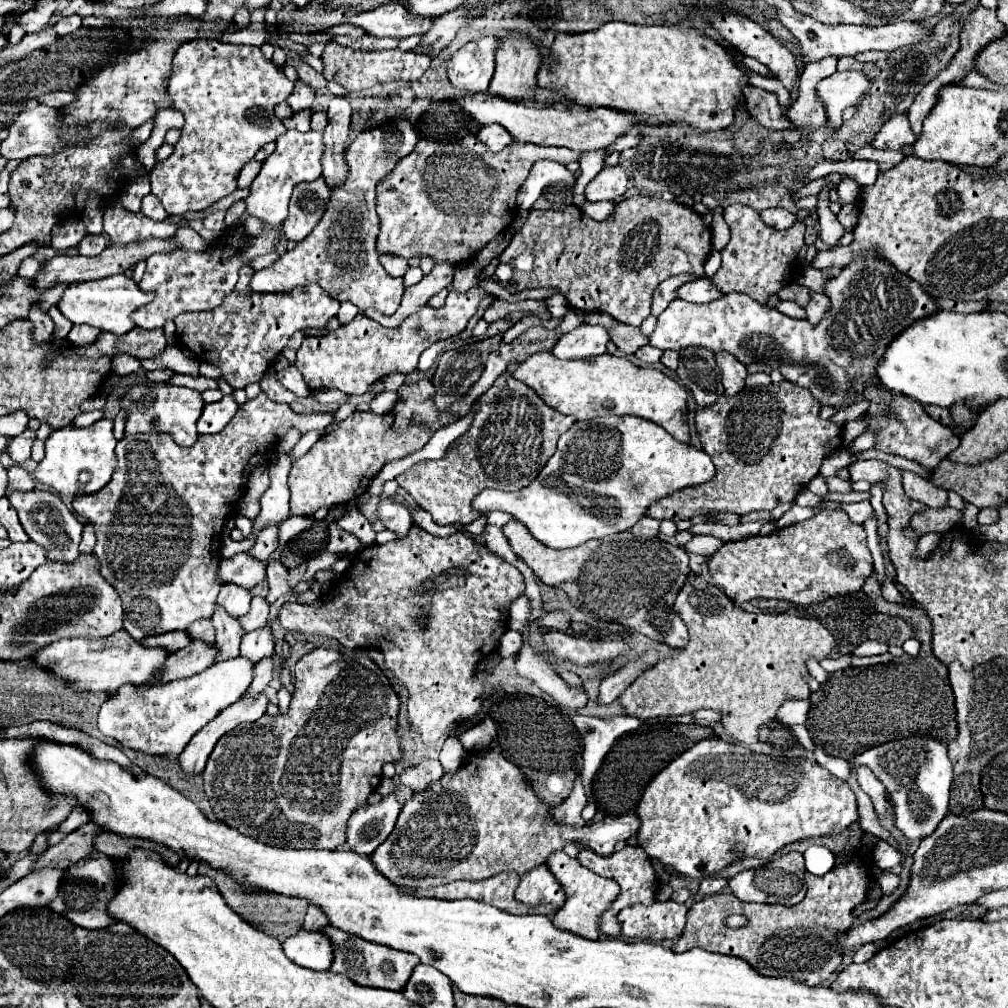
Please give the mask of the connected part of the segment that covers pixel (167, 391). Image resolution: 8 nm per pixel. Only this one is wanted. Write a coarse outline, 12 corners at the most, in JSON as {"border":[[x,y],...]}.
{"border":[[174,384],[124,392],[126,434],[194,446],[202,394]]}

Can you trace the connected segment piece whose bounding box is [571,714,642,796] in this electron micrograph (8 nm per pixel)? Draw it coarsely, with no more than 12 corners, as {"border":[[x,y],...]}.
{"border":[[573,714],[584,734],[582,778],[590,796],[592,776],[614,740],[636,730],[636,716],[594,718]]}

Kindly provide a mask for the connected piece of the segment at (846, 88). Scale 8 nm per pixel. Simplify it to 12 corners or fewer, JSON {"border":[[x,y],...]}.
{"border":[[834,72],[818,84],[828,124],[870,92],[866,72]]}

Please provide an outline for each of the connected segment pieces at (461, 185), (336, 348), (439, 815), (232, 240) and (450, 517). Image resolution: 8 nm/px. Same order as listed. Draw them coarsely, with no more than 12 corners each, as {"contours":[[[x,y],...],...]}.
{"contours":[[[420,140],[378,186],[378,254],[466,262],[514,220],[536,160]],[[450,290],[398,328],[358,314],[304,338],[296,368],[314,390],[364,394],[414,372],[460,334],[488,294]],[[498,748],[406,802],[370,860],[396,886],[608,856],[638,814],[570,828]],[[228,230],[212,254],[176,250],[146,260],[138,286],[156,292],[134,314],[144,330],[212,310],[240,266],[274,252],[276,230]],[[504,372],[466,434],[396,482],[436,524],[528,486],[572,424]]]}

